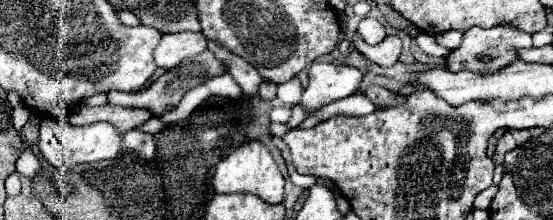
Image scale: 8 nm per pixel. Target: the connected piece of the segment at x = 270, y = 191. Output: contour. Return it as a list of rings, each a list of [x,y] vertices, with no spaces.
[[[249,140],[237,146],[229,156],[221,158],[215,174],[213,174],[213,188],[217,194],[239,194],[249,192],[259,196],[261,200],[269,204],[283,202],[283,176],[277,168],[277,162],[273,160],[273,154],[261,140]]]

